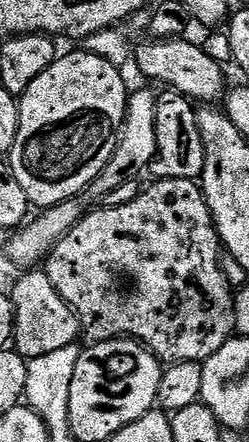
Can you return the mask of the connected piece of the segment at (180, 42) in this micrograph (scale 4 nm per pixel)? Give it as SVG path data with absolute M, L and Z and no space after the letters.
M187 37L174 39L152 38L151 43L143 43L134 48L133 63L139 66L139 71L147 79L156 79L159 83L167 83L170 90L178 91L180 95L199 105L215 105L226 96L229 82L223 76L224 64L218 63L203 51L198 42L190 43Z

